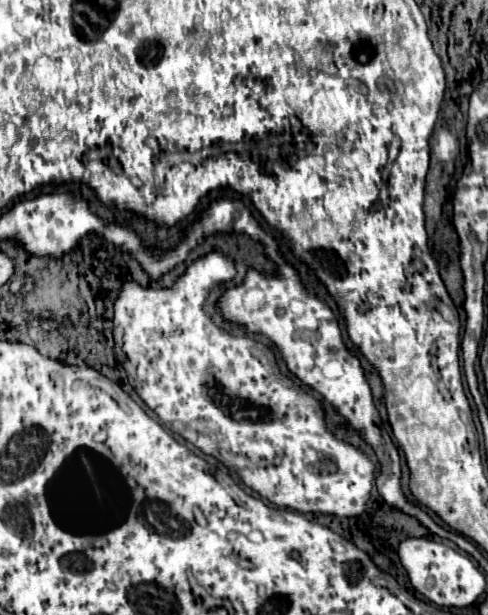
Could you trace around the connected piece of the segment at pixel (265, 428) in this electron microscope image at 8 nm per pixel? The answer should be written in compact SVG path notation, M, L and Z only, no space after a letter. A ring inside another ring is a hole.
M214 234L191 252L193 260L202 256L204 258L190 264L186 272L179 266L160 280L150 280L156 284L153 289L166 287L168 290L150 290L136 282L122 286L114 304L114 340L118 360L126 368L130 384L148 408L156 412L164 428L180 434L204 454L220 460L234 470L248 488L268 498L272 504L302 514L362 514L370 498L376 468L356 446L379 469L372 448L346 426L325 400L320 400L332 425L331 430L326 428L318 400L310 400L310 394L300 392L294 382L286 382L290 371L276 348L273 352L283 374L278 370L270 348L254 342L246 334L232 336L214 326L215 323L225 330L242 328L226 322L216 307L222 290L220 286L217 291L210 291L204 305L206 312L202 308L202 302L214 284L228 282L234 274L241 284L250 266L264 274L272 274L274 264L264 256L262 245L245 234L229 237ZM216 247L221 254L210 252L204 256ZM222 254L234 260L237 273L232 260ZM173 284L174 288L169 288Z

